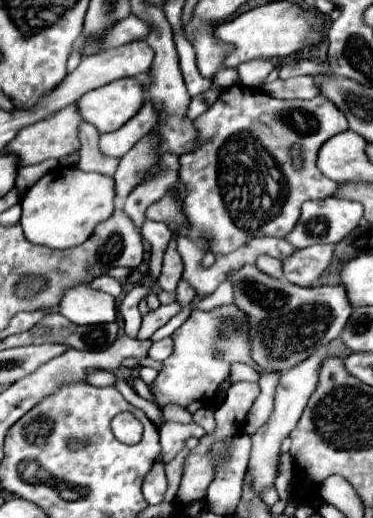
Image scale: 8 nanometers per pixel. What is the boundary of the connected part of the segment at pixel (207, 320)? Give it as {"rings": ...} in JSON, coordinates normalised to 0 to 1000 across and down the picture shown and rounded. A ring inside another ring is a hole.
{"rings":[[[633,587],[584,591],[563,602],[515,602],[504,618],[461,645],[461,656],[466,656],[466,680],[456,683],[456,691],[440,695],[434,718],[402,745],[413,776],[429,788],[472,780],[504,795],[525,795],[536,788],[574,784],[579,749],[611,726],[617,707],[627,699],[670,703],[676,710],[702,718],[702,710],[686,707],[686,699],[670,687],[665,625],[654,618],[654,602],[643,602]],[[584,680],[595,683],[590,691],[579,691]]]}

